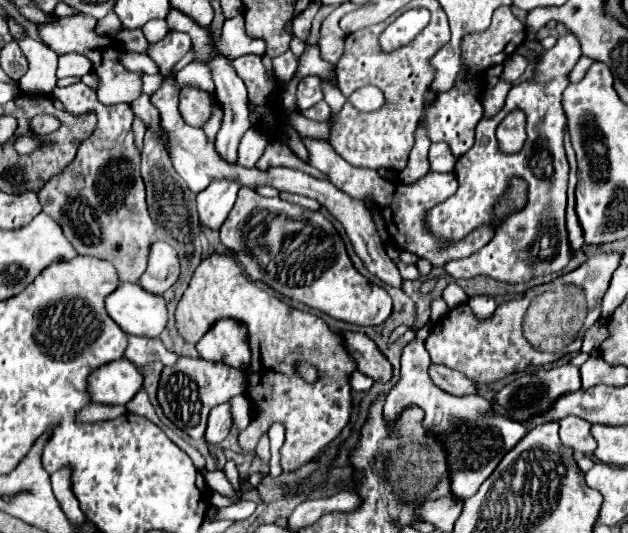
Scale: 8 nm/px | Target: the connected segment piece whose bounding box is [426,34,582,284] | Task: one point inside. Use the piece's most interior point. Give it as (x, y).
(533, 242)

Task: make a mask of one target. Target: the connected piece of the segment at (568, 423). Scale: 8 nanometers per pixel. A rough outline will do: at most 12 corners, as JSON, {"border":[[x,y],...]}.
{"border":[[578,416],[560,420],[560,440],[576,454],[592,456],[590,424]]}

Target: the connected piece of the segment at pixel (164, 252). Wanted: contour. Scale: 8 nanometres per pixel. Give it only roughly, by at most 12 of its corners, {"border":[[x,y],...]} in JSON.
{"border":[[154,242],[138,284],[162,294],[176,282],[176,250]]}

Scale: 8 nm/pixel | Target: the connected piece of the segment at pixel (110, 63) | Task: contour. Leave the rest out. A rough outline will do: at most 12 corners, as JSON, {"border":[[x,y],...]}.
{"border":[[86,14],[38,24],[58,56],[76,52],[100,78],[102,104],[130,104],[142,72],[122,66],[122,46]]}

